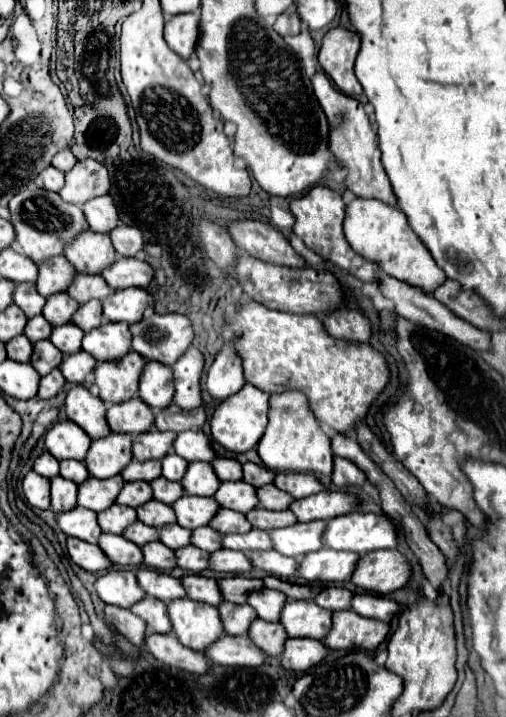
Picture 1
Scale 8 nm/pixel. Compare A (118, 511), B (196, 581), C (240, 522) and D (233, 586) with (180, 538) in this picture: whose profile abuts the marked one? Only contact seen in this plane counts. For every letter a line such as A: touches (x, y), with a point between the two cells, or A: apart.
A: apart
B: apart
C: apart
D: apart

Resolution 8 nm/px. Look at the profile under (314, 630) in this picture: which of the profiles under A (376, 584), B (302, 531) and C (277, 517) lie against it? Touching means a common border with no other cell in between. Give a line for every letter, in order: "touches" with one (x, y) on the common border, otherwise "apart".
A: apart
B: apart
C: apart

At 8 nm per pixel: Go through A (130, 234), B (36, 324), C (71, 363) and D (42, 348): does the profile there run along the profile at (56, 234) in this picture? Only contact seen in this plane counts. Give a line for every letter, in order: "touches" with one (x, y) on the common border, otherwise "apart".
A: apart
B: apart
C: apart
D: apart

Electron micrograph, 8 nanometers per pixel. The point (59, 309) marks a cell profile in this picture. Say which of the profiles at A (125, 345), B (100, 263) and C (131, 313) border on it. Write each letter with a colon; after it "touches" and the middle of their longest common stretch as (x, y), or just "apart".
A: apart
B: apart
C: apart

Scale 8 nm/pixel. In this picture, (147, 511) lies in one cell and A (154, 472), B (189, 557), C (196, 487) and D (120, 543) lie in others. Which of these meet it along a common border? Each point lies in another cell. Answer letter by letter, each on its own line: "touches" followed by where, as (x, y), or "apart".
A: apart
B: apart
C: apart
D: apart

